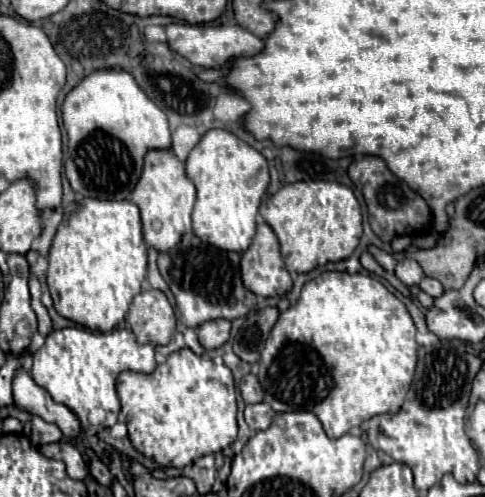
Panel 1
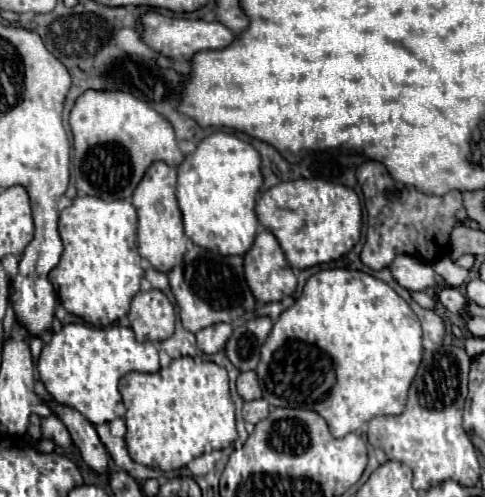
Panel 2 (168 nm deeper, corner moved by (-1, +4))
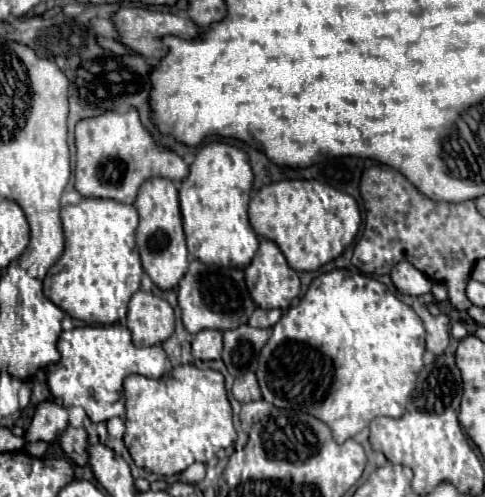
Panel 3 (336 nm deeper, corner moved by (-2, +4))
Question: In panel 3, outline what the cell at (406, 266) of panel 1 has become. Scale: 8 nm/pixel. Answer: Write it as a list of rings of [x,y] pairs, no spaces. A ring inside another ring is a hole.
[[[401,261],[397,263],[397,267],[393,267],[391,281],[397,287],[397,291],[405,295],[425,295],[431,291],[431,285],[433,285],[429,277],[425,277],[407,261]]]

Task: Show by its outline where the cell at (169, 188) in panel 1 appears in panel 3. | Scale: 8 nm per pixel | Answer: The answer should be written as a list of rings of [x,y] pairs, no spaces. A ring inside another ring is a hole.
[[[163,177],[145,181],[135,199],[135,207],[139,211],[139,227],[137,227],[135,237],[137,237],[137,249],[141,255],[145,273],[159,289],[163,291],[177,289],[179,279],[185,275],[189,267],[189,259],[187,259],[189,253],[187,253],[187,243],[185,243],[177,185]]]

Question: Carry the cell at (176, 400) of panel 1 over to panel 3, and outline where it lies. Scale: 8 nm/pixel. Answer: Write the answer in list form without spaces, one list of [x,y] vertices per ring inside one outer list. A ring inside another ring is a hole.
[[[179,365],[161,379],[129,375],[123,389],[127,407],[125,447],[137,467],[155,475],[181,473],[195,461],[207,463],[217,451],[227,449],[237,439],[231,405],[219,371]]]

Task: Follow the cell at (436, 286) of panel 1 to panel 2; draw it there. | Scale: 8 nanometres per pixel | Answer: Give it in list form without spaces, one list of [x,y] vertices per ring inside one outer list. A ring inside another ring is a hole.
[[[448,285],[442,287],[438,293],[438,299],[452,315],[462,315],[462,311],[466,307],[466,299],[456,287],[448,287]]]

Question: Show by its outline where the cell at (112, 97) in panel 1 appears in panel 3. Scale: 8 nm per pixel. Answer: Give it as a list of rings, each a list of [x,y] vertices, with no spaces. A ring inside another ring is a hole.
[[[131,109],[127,115],[107,111],[105,115],[99,115],[95,119],[79,121],[75,127],[75,143],[79,145],[79,153],[75,159],[75,189],[83,197],[103,197],[103,199],[113,199],[119,203],[133,203],[141,183],[145,183],[147,179],[165,177],[173,181],[183,181],[185,175],[189,175],[189,167],[179,155],[171,151],[163,151],[155,145],[149,131],[141,125],[139,113],[135,109]]]

